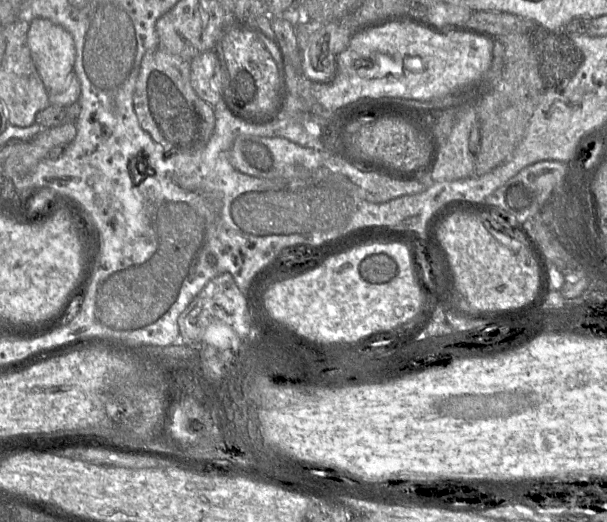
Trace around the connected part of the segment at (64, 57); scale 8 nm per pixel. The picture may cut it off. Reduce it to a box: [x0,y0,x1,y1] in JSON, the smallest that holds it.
[28,18,75,93]

